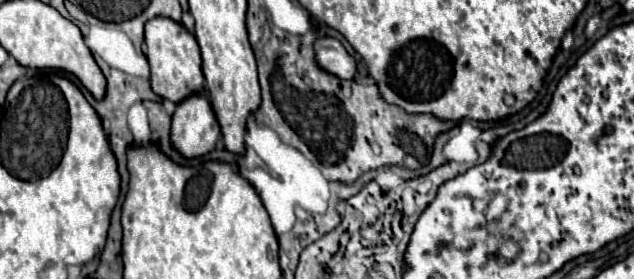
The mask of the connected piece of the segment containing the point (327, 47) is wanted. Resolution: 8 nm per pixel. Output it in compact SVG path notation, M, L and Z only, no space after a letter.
M317 37L315 39L315 61L319 69L331 73L339 79L353 79L355 77L355 59L345 53L343 45L331 37Z

